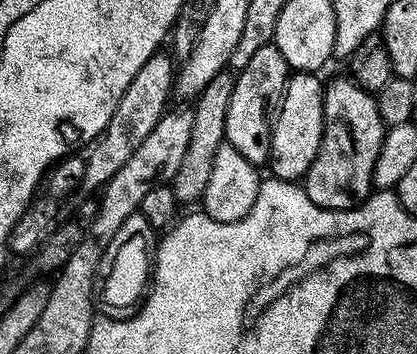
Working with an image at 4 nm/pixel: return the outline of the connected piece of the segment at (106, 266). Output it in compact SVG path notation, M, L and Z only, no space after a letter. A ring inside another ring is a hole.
M138 215L130 216L128 220L121 222L121 230L113 234L113 242L109 242L101 258L101 266L97 266L95 303L100 309L115 308L116 317L126 317L129 310L134 309L140 303L148 287L149 273L153 268L153 240L151 244L147 232L149 233L147 221Z

